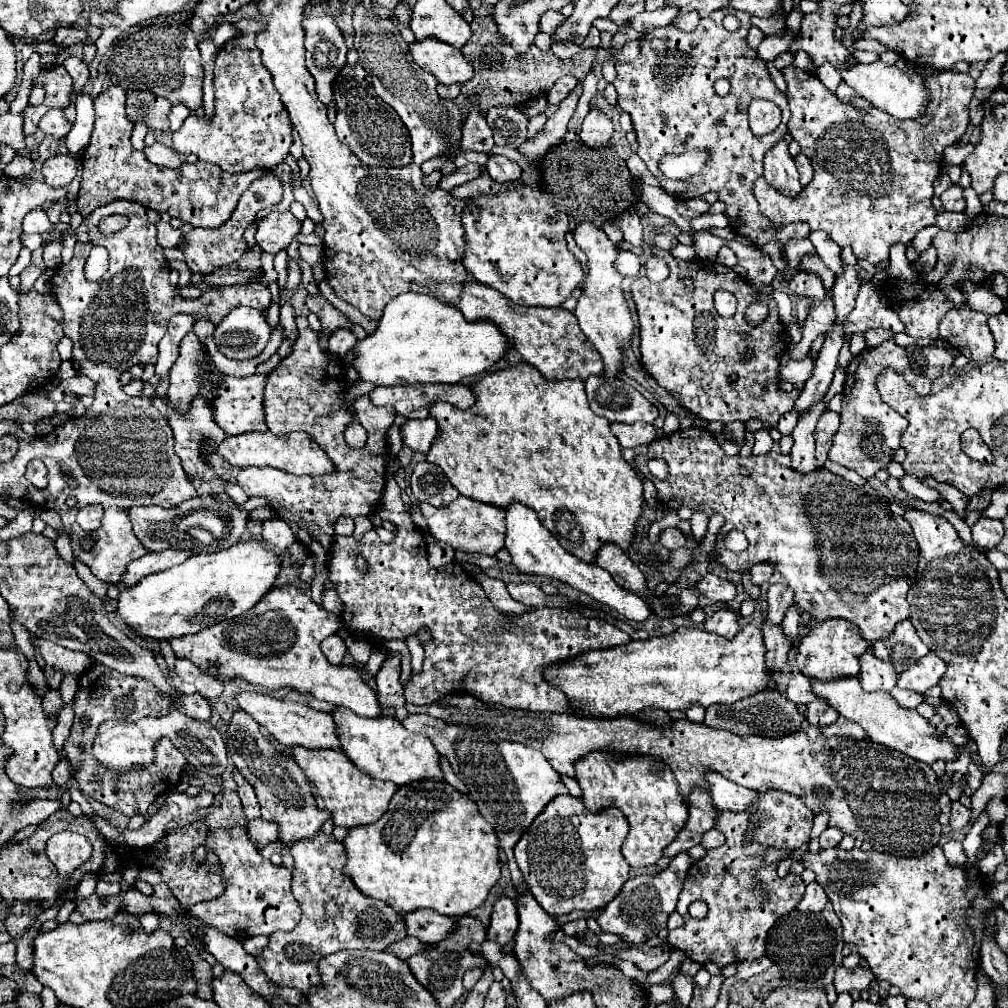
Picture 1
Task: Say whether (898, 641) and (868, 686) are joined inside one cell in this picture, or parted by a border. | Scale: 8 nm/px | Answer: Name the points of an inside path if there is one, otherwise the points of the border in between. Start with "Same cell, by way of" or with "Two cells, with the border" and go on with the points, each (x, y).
Two cells, with the border (870, 649), (871, 653), (873, 653), (878, 659), (881, 659), (884, 663), (889, 663), (890, 665), (893, 665), (894, 671), (897, 671), (898, 674)

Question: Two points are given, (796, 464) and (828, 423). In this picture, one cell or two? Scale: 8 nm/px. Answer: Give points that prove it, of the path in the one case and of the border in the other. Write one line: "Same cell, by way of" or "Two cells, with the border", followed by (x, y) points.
Two cells, with the border (817, 469), (815, 458), (814, 431), (815, 426), (817, 425), (819, 418), (821, 417), (821, 414), (824, 414), (827, 410)

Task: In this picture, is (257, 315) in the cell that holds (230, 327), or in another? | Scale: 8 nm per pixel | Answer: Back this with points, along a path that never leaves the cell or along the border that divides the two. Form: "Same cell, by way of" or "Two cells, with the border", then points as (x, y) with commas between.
Same cell, by way of (243, 322)

